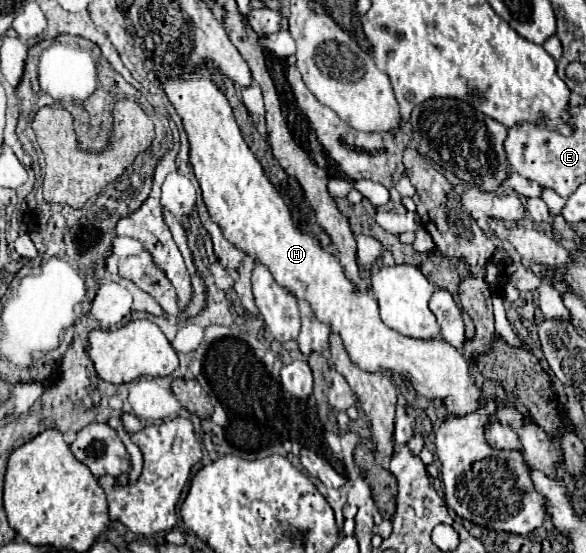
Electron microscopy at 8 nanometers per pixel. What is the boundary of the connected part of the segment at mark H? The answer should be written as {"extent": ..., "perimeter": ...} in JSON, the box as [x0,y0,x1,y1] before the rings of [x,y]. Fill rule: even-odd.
{"extent":[162,72,482,416],"perimeter":[[[194,72],[180,76],[178,80],[168,78],[162,82],[162,88],[182,116],[190,140],[190,162],[200,182],[204,204],[224,236],[236,248],[268,266],[274,280],[294,298],[306,300],[316,318],[326,320],[332,332],[340,334],[350,360],[360,370],[380,372],[388,368],[412,382],[418,394],[444,400],[454,416],[474,412],[482,398],[478,386],[470,378],[468,360],[440,338],[408,338],[380,320],[374,296],[356,288],[344,274],[340,262],[328,254],[312,234],[302,232],[292,222],[288,204],[244,142],[232,108],[214,82],[206,74]]]}

